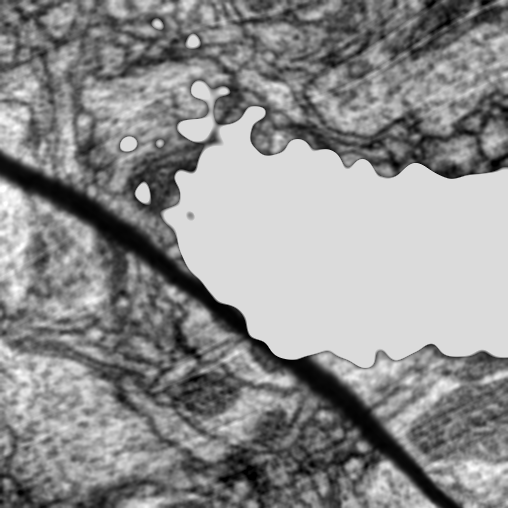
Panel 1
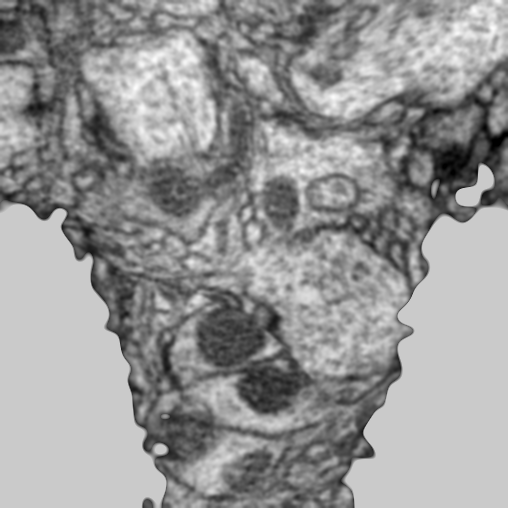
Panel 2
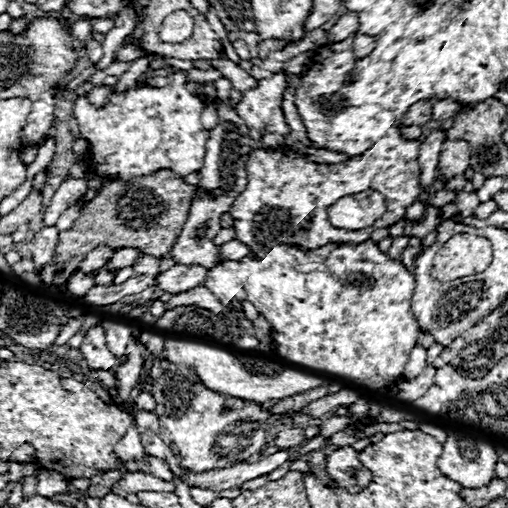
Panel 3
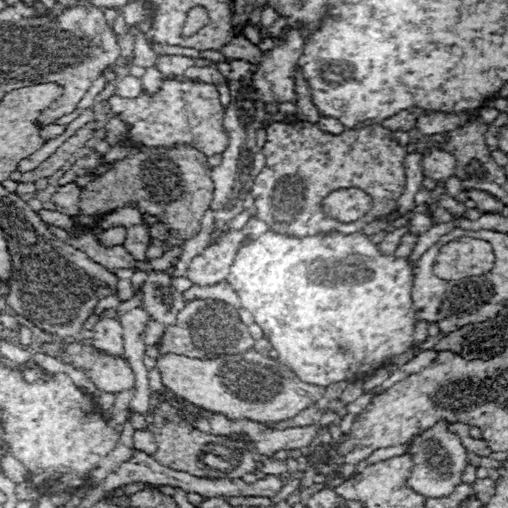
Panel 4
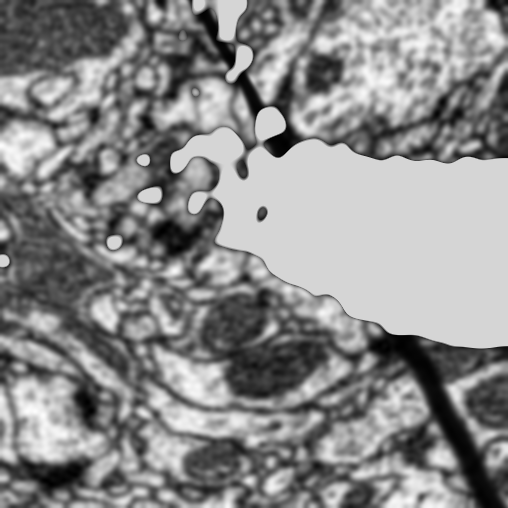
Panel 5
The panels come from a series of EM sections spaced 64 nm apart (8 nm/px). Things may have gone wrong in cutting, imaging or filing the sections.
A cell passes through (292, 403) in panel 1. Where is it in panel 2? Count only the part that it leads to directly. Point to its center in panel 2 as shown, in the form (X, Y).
(222, 462)

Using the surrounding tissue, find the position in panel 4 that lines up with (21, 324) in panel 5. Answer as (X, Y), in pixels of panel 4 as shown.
(26, 348)

